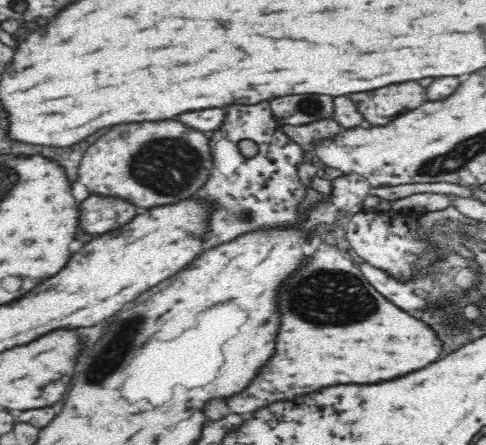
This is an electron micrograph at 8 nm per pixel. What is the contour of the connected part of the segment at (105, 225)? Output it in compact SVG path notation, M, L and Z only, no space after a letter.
M90 196L82 200L78 208L80 230L90 238L116 232L138 216L134 206L130 206L126 200L114 200L112 196Z

